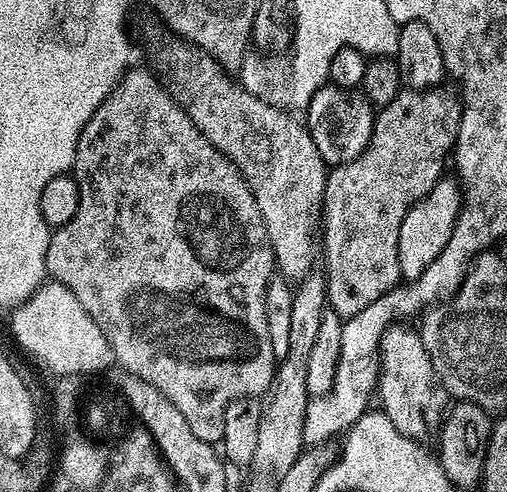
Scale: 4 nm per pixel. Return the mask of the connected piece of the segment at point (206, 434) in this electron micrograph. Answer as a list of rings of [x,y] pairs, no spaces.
[[[143,66],[128,68],[109,98],[105,98],[105,102],[97,106],[93,118],[85,122],[85,130],[81,130],[81,138],[77,142],[73,169],[81,202],[77,202],[77,214],[73,214],[73,222],[65,222],[65,226],[54,229],[51,233],[47,251],[47,276],[54,283],[73,290],[73,298],[77,298],[77,302],[85,306],[89,318],[97,322],[97,330],[105,334],[114,363],[119,364],[122,371],[137,374],[137,378],[149,382],[149,386],[157,386],[157,390],[161,390],[161,394],[165,394],[165,398],[169,398],[169,402],[173,402],[173,406],[177,406],[177,410],[185,414],[189,430],[193,430],[193,434],[197,434],[201,442],[215,446],[223,439],[225,406],[229,406],[229,402],[237,398],[262,397],[275,376],[277,359],[273,354],[265,316],[266,288],[276,271],[275,255],[263,225],[261,210],[257,210],[257,202],[245,178],[235,168],[235,164],[216,150],[213,143],[197,130],[189,114],[163,84],[163,88],[159,85],[160,77],[152,72],[146,72]]]

